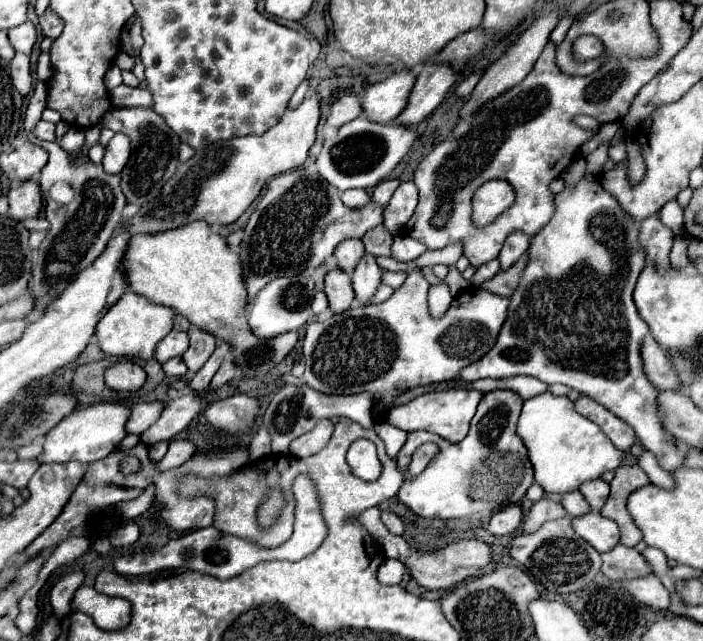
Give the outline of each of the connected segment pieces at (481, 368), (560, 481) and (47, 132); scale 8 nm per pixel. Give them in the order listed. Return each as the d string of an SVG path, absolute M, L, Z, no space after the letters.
M588 177L580 179L574 187L564 187L562 193L554 195L554 207L556 211L552 219L530 239L528 263L522 271L516 291L510 297L508 317L500 329L496 347L492 347L492 351L488 351L488 355L480 357L476 363L464 367L452 381L472 383L484 377L504 379L530 375L548 385L568 385L580 395L592 397L622 421L628 421L640 443L654 453L660 467L674 471L682 467L684 451L672 443L672 435L668 435L660 423L656 411L658 389L648 383L640 359L640 343L648 333L648 325L642 321L632 301L636 279L646 261L638 239L638 223L624 215L620 203L616 203L616 199L612 199L612 195L600 187L598 179Z
M548 391L524 401L522 415L520 415L520 421L518 421L518 435L520 435L522 443L528 449L528 459L532 463L532 467L534 467L534 479L536 479L538 485L544 487L546 493L568 493L568 491L574 491L584 481L598 479L604 471L614 471L616 467L622 465L622 457L630 455L630 453L622 453L620 449L616 449L612 445L612 441L608 437L604 437L604 433L598 429L598 425L594 425L584 415L576 413L570 399L556 397L556 395L548 393Z
M40 121L34 129L34 135L38 139L44 139L44 141L56 141L56 135L54 135L54 129L56 125L54 123L48 123L48 121Z

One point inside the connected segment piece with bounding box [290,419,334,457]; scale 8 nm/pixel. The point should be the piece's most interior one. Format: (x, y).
(309, 443)

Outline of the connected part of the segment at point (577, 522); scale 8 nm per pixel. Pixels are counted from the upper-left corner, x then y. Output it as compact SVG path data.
M588 511L586 515L574 517L572 529L576 531L576 535L580 535L584 541L588 541L598 553L610 551L620 539L618 525L614 521L602 517L596 511Z

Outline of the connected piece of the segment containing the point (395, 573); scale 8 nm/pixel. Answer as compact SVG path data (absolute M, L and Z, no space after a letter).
M386 559L378 567L378 573L376 573L376 577L382 585L398 585L402 581L402 575L404 575L404 565L394 559Z

